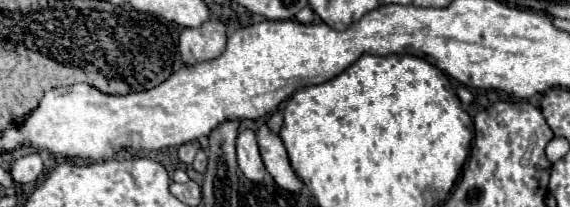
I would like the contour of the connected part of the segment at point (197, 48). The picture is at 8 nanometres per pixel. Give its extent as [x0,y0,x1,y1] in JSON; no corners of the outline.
[179,19,225,65]

